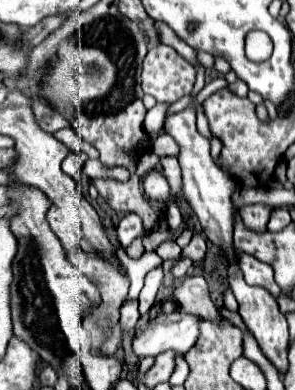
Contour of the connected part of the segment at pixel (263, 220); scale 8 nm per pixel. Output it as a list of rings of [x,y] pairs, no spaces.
[[[263,204],[243,206],[243,208],[239,208],[239,214],[241,214],[243,224],[247,224],[247,228],[251,228],[255,232],[265,232],[267,220],[271,216],[271,206],[263,206]]]

